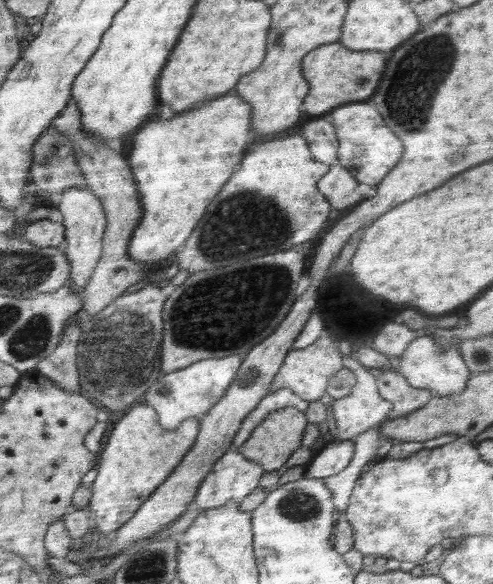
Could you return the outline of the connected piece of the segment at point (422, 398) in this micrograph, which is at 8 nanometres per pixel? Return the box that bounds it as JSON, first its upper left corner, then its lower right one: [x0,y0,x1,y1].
[377,369,434,420]

